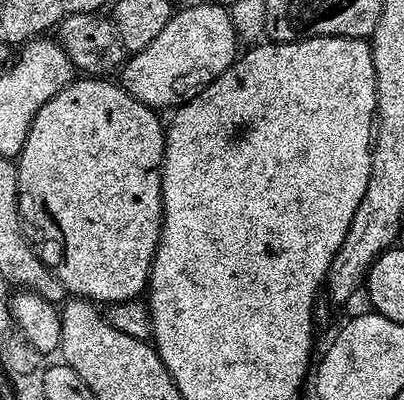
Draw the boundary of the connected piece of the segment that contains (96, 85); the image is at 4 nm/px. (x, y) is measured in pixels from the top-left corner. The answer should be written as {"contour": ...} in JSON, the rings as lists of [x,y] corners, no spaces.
{"contour":[[[108,78],[83,79],[73,79],[38,110],[18,157],[18,180],[23,195],[33,196],[52,215],[64,239],[64,261],[55,265],[54,271],[65,293],[104,306],[123,304],[147,289],[152,253],[160,239],[164,128],[156,117],[159,115],[135,100],[119,83],[111,84]]]}

